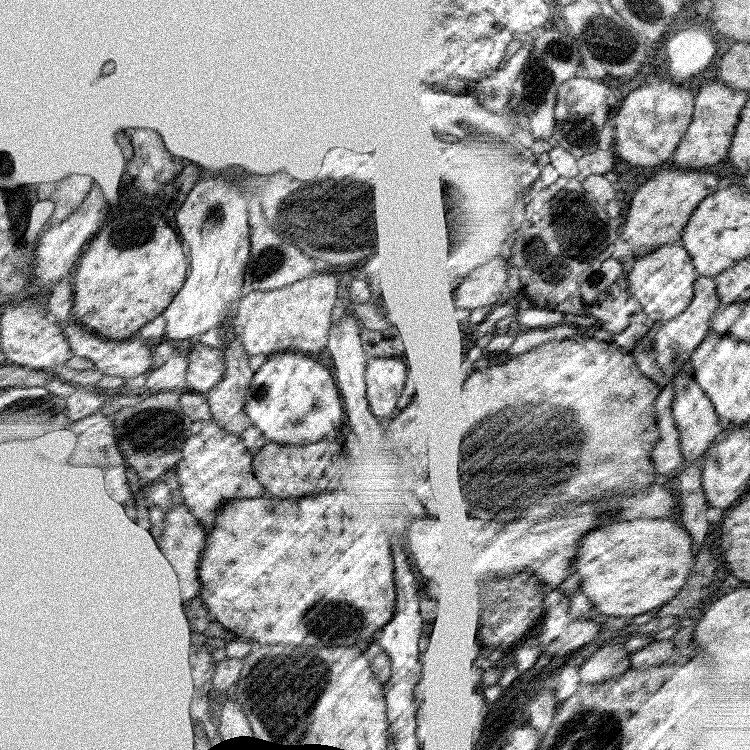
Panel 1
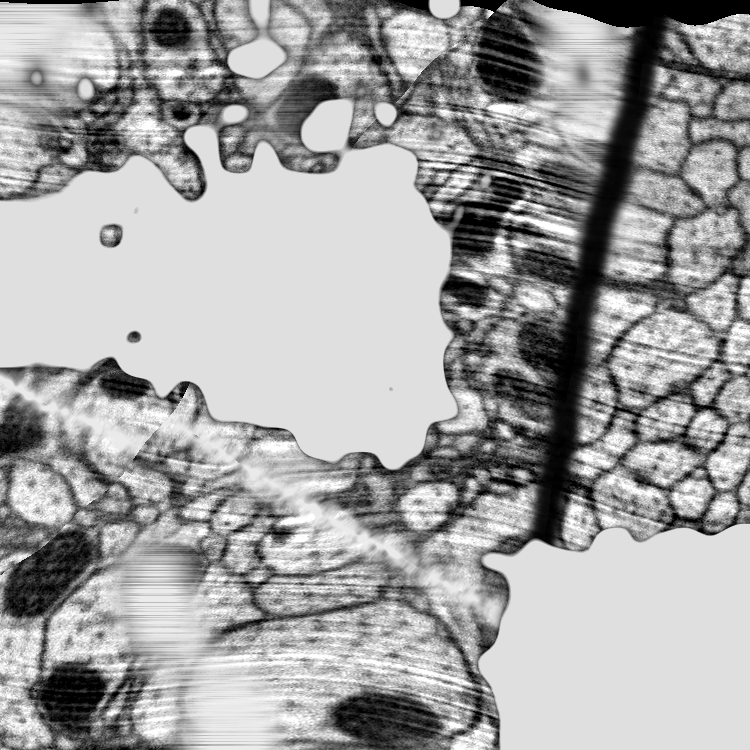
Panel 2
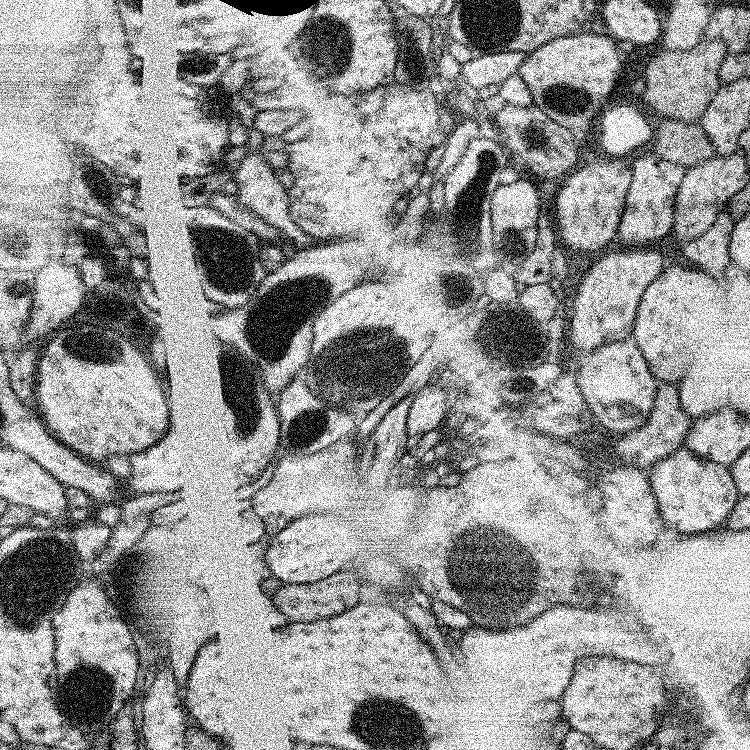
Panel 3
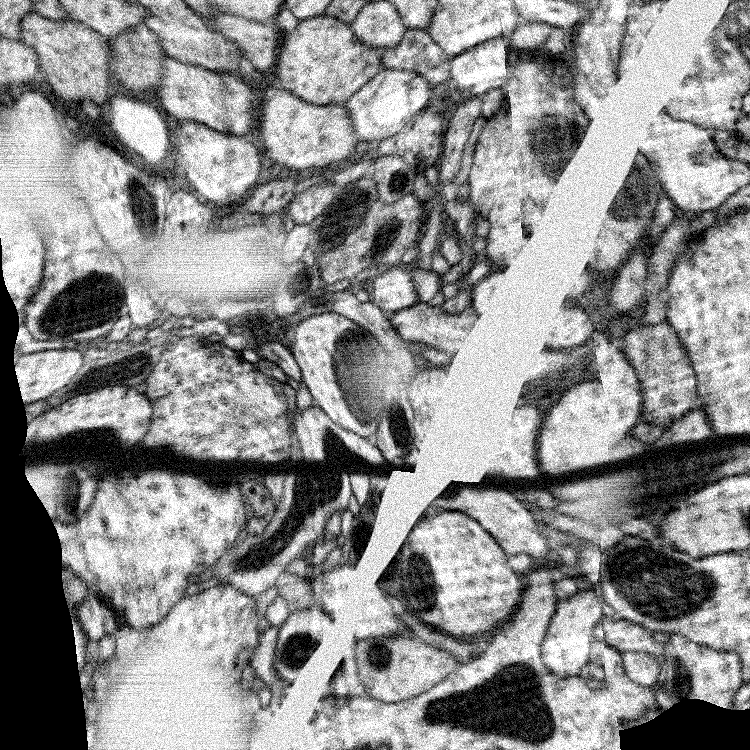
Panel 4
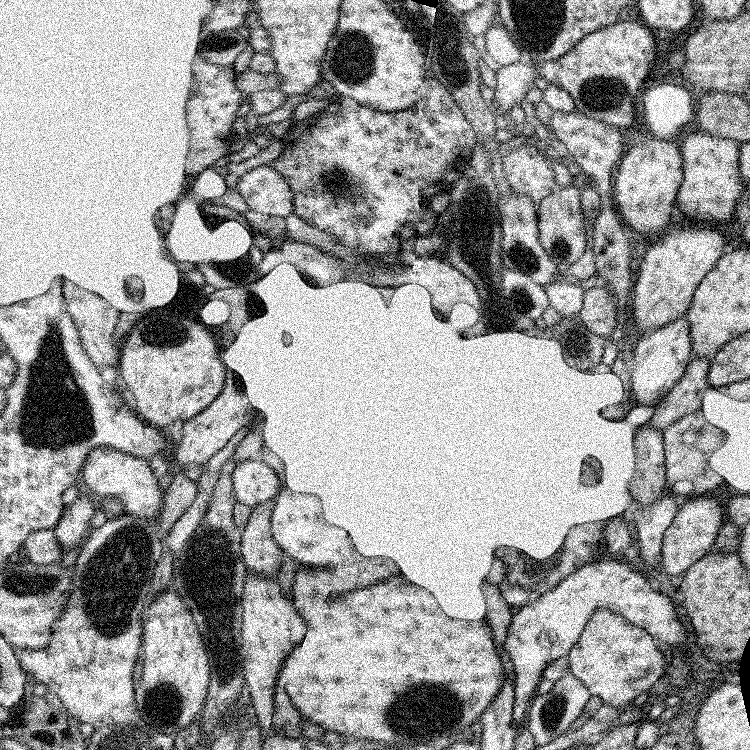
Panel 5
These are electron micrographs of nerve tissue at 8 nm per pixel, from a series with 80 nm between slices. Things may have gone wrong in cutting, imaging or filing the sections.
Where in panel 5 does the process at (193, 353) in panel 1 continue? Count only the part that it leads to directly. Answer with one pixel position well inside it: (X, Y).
(253, 483)

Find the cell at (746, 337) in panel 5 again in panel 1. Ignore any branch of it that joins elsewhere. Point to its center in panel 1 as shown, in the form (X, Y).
(744, 282)

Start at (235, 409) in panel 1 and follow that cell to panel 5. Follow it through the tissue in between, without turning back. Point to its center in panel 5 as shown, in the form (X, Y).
(259, 550)

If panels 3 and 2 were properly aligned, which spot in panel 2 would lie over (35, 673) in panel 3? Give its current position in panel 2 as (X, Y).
(20, 676)

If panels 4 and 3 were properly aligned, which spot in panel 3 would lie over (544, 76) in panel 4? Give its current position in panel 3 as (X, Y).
(576, 566)

